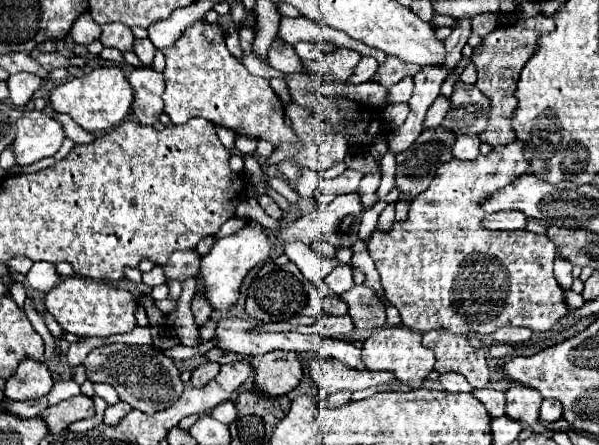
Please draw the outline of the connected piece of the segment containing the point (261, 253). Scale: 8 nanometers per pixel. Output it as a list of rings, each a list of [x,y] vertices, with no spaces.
[[[247,221],[237,233],[217,239],[213,249],[201,259],[201,275],[205,279],[207,299],[211,301],[213,309],[227,309],[239,297],[239,287],[243,277],[253,269],[257,263],[265,261],[271,251],[271,241],[265,227],[259,221]]]

